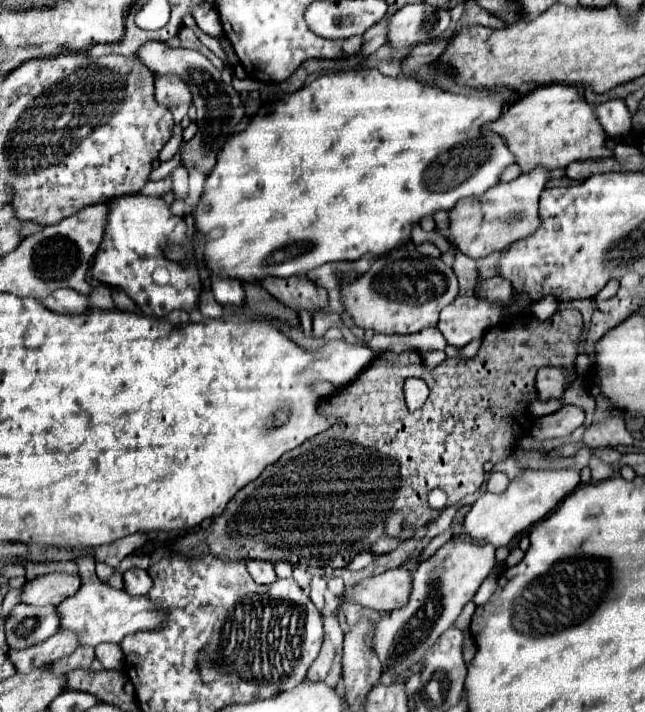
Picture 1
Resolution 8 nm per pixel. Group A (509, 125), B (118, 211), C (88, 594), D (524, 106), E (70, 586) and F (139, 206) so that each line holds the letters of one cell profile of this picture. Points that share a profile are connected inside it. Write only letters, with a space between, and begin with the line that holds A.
A D
B F
C
E

